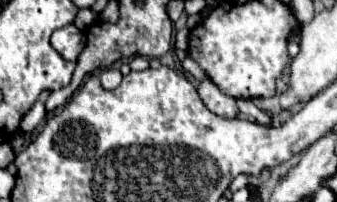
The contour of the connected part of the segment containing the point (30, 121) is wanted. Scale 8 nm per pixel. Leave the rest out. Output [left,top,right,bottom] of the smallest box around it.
[20,90,50,132]

